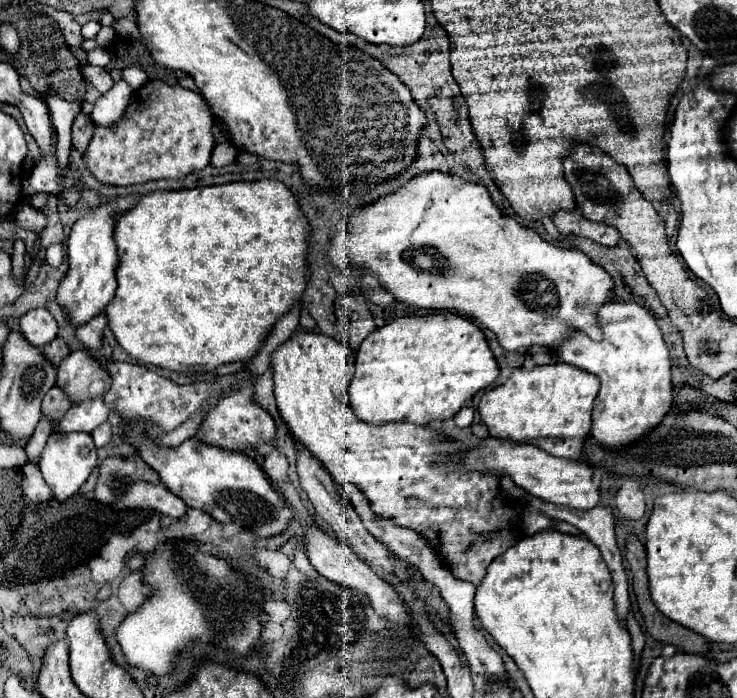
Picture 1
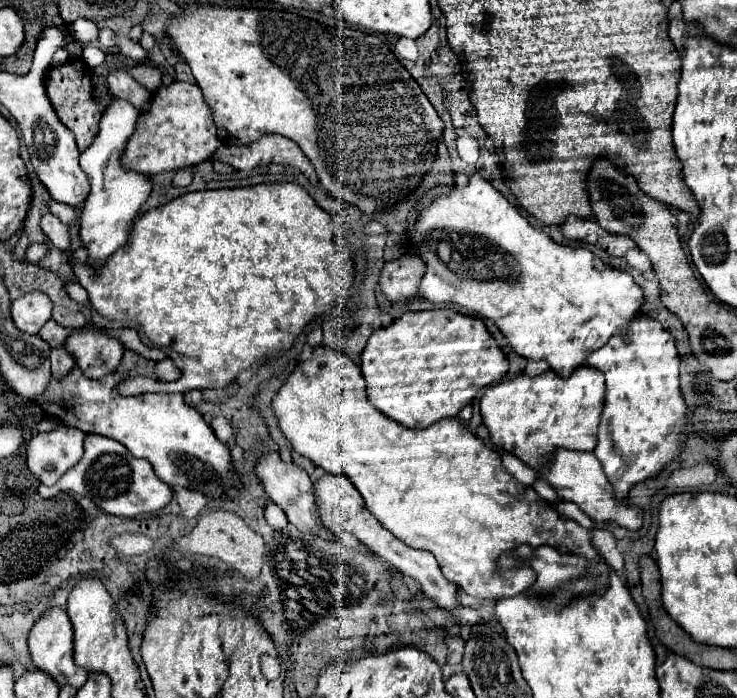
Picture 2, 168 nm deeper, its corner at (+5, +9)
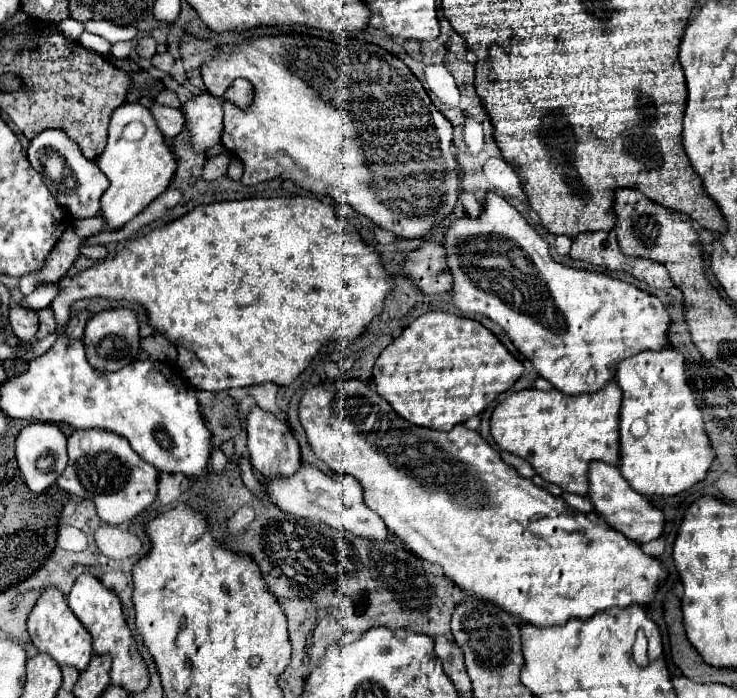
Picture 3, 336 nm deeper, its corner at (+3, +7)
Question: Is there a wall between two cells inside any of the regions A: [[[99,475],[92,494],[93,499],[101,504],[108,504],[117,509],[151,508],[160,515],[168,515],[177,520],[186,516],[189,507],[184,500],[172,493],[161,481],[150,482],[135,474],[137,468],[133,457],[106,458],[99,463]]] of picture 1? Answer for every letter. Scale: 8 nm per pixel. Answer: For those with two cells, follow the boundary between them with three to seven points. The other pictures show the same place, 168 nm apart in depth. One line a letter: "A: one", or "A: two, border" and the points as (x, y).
A: one

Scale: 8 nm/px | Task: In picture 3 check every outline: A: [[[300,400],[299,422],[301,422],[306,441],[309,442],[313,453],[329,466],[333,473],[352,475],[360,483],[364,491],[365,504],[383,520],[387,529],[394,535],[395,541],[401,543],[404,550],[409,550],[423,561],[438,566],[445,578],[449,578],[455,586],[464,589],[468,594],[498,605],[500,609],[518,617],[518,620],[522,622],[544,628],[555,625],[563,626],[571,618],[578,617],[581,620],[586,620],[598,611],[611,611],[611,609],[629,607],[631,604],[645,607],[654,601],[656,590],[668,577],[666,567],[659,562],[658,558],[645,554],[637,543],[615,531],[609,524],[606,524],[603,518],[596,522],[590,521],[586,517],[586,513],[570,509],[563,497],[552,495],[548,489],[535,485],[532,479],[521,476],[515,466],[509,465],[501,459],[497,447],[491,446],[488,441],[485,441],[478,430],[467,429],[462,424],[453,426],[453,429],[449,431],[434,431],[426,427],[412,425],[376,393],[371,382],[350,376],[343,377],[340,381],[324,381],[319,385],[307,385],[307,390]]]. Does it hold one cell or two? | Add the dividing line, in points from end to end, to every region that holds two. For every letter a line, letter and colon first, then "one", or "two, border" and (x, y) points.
A: one

